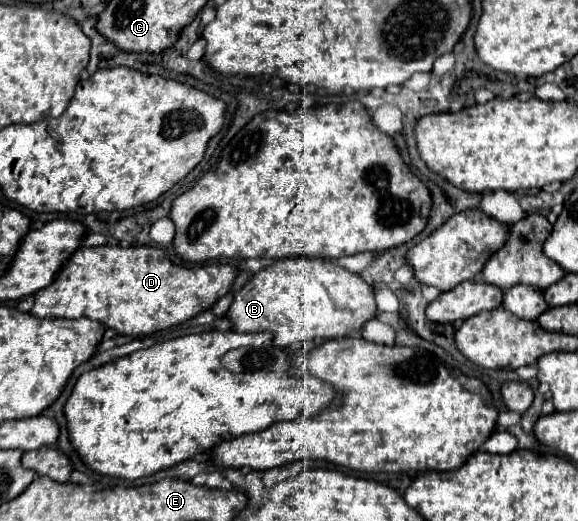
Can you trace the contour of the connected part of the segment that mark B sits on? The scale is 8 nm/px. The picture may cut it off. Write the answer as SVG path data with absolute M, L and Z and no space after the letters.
M288 257L288 259L278 259L272 265L254 273L252 279L234 293L226 317L232 323L232 331L238 333L270 331L274 347L294 347L304 341L326 341L326 339L348 337L354 329L358 333L360 327L370 317L374 317L374 313L376 313L374 293L370 291L370 285L360 275L354 275L330 261Z

